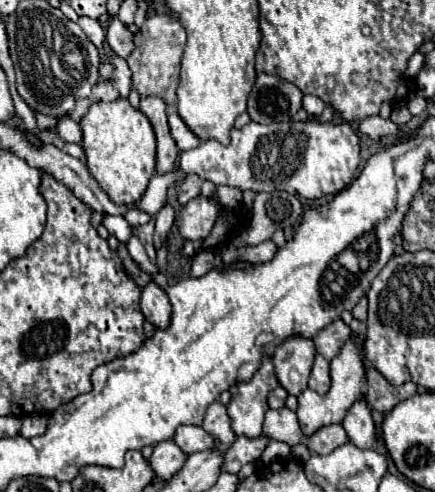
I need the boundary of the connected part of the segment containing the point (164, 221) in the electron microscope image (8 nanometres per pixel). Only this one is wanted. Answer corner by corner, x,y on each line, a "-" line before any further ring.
169,204
163,206
161,212
157,212
155,222
157,222
157,226
155,226
155,234
153,234
153,244
155,244
155,250
159,250
165,244
165,240
167,240
169,228
175,222
175,210

